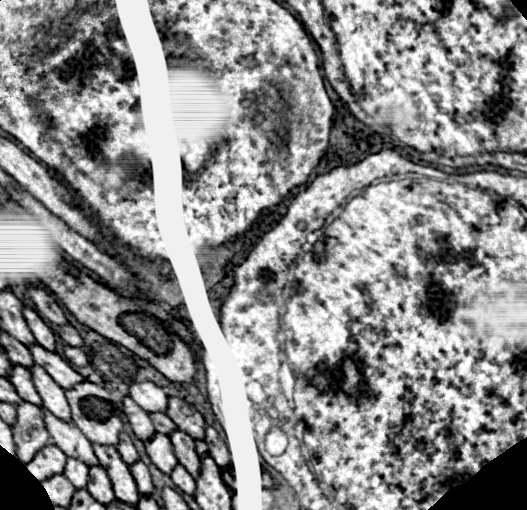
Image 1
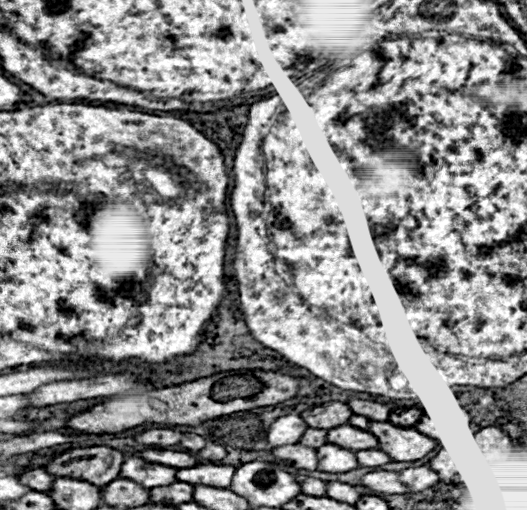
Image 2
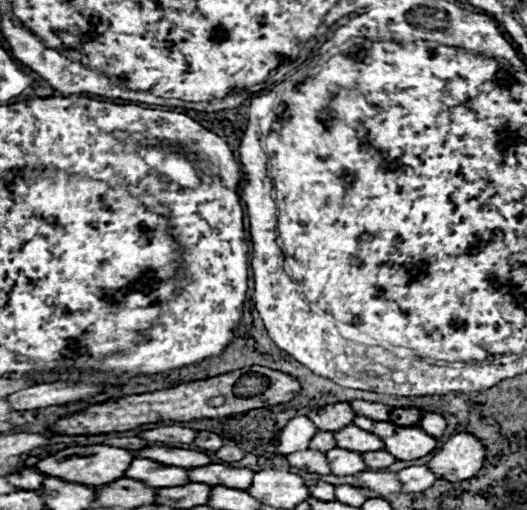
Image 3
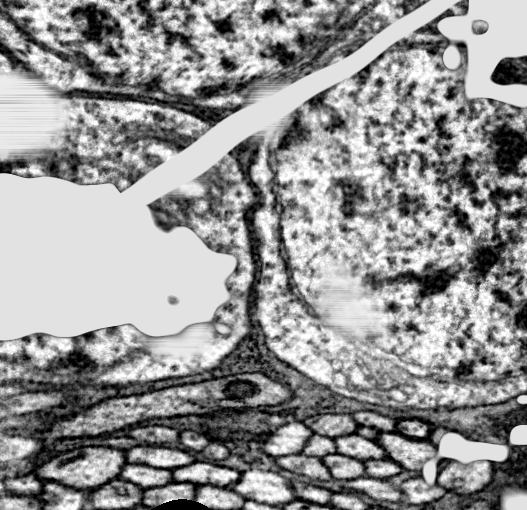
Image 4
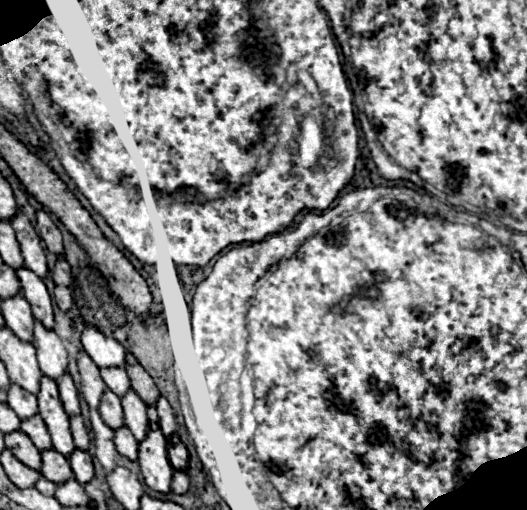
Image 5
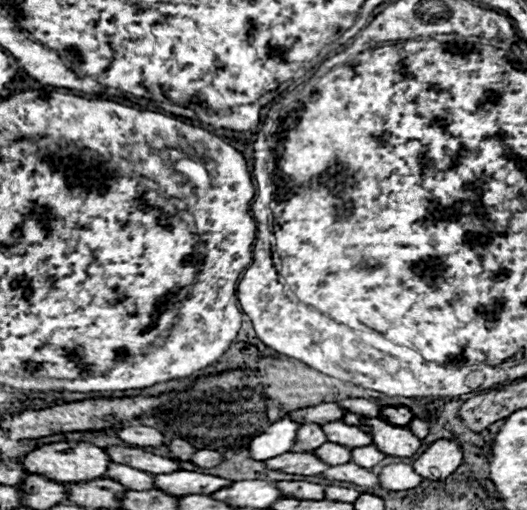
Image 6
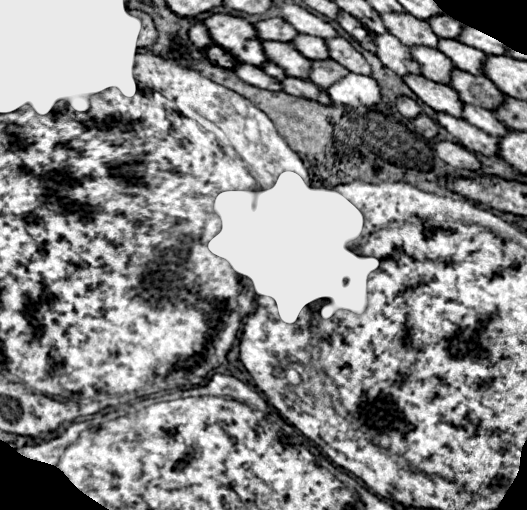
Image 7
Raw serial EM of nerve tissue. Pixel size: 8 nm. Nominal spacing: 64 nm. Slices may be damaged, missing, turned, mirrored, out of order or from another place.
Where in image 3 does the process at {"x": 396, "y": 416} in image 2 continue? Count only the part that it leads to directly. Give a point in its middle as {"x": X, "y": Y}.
{"x": 402, "y": 417}

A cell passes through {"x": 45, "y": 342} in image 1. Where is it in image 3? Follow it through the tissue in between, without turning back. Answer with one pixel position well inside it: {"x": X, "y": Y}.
{"x": 178, "y": 457}

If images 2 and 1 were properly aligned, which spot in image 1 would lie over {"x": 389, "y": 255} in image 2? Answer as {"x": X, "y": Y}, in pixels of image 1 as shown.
{"x": 354, "y": 343}

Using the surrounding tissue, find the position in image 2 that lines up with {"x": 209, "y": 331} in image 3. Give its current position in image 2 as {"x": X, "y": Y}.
{"x": 183, "y": 337}

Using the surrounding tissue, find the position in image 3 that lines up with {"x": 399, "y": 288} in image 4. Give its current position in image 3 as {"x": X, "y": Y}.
{"x": 385, "y": 274}

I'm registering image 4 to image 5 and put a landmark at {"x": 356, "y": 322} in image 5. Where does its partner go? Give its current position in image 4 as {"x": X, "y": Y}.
{"x": 371, "y": 223}

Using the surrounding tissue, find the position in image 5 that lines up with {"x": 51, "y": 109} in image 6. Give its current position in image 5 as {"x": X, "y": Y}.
{"x": 299, "y": 0}

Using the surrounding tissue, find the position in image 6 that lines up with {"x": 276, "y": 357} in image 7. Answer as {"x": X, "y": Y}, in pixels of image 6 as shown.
{"x": 216, "y": 177}

